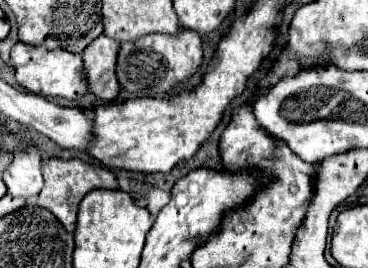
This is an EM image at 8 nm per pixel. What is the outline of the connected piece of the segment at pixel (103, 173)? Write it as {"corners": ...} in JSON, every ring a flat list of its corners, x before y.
{"corners":[[59,157,47,159,43,163,43,179,45,179,45,185,37,197,37,205,51,211,67,231,75,229,77,205,85,197,87,191,91,191,91,189,117,189,119,187,111,169,107,169,103,165,91,165,91,163,85,163,81,159,69,159,69,161,59,159]]}

